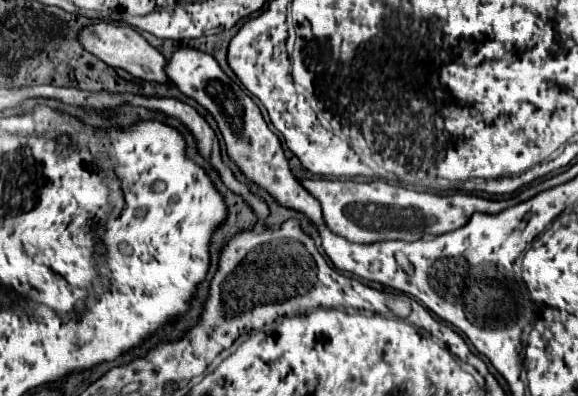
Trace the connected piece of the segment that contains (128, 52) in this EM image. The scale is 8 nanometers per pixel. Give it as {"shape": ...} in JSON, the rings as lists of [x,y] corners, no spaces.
{"shape":[[[98,21],[94,25],[86,25],[84,29],[80,29],[78,41],[88,53],[96,55],[110,67],[120,67],[120,69],[124,69],[136,77],[142,77],[146,81],[158,81],[158,83],[168,81],[168,77],[164,73],[166,59],[152,45],[148,45],[146,39],[142,35],[138,35],[132,27],[120,27],[120,25],[112,25],[106,21]]]}

